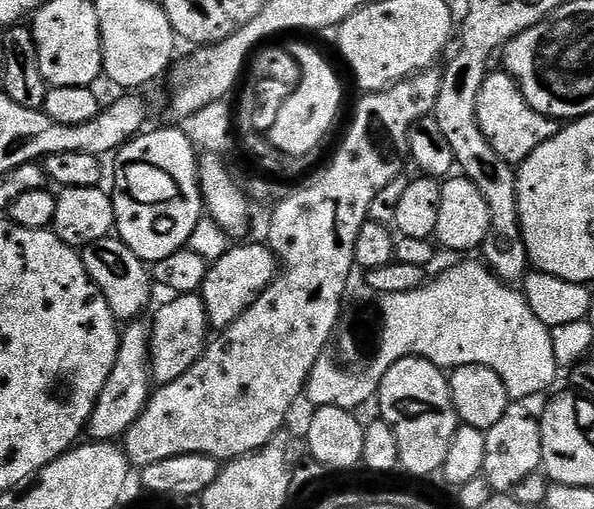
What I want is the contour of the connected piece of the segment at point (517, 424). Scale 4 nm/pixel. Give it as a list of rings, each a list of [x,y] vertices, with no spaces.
[[[522,401],[511,402],[504,417],[488,429],[484,441],[484,469],[488,485],[492,485],[495,493],[510,493],[524,477],[536,474],[542,467],[542,425],[537,414],[529,411]]]

